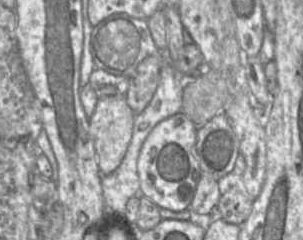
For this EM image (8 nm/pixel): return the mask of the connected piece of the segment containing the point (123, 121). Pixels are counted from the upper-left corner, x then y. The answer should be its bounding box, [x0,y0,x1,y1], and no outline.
[89,95,135,175]

